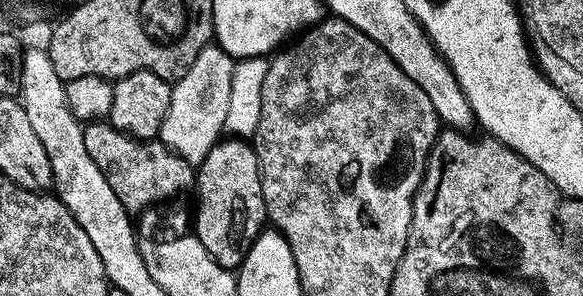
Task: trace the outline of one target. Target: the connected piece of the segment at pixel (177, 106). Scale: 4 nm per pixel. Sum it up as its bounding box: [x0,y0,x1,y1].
[160,44,235,166]

